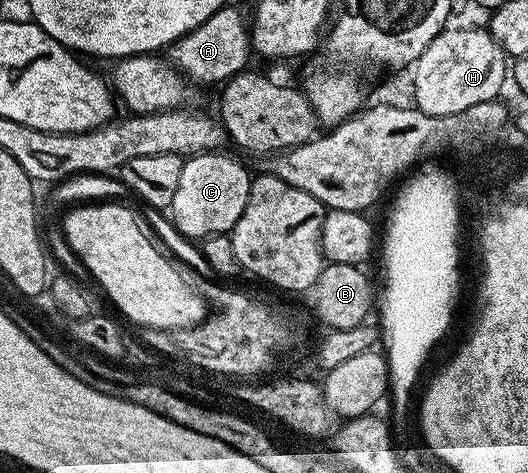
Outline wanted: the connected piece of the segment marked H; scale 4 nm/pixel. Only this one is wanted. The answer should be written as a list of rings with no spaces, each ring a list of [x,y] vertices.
[[[445,27],[434,38],[411,70],[414,105],[426,115],[454,115],[458,111],[466,111],[466,107],[474,107],[474,103],[497,100],[506,78],[506,54],[487,28],[452,28]]]

